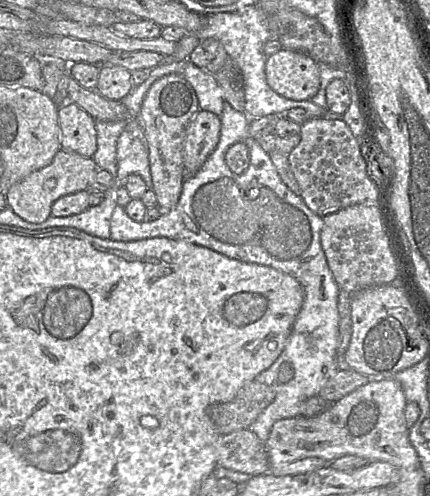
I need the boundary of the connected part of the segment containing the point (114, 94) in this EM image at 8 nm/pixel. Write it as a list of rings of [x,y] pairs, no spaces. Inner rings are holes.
[[[100,65],[96,90],[107,99],[120,101],[134,88],[131,71],[119,65]]]

